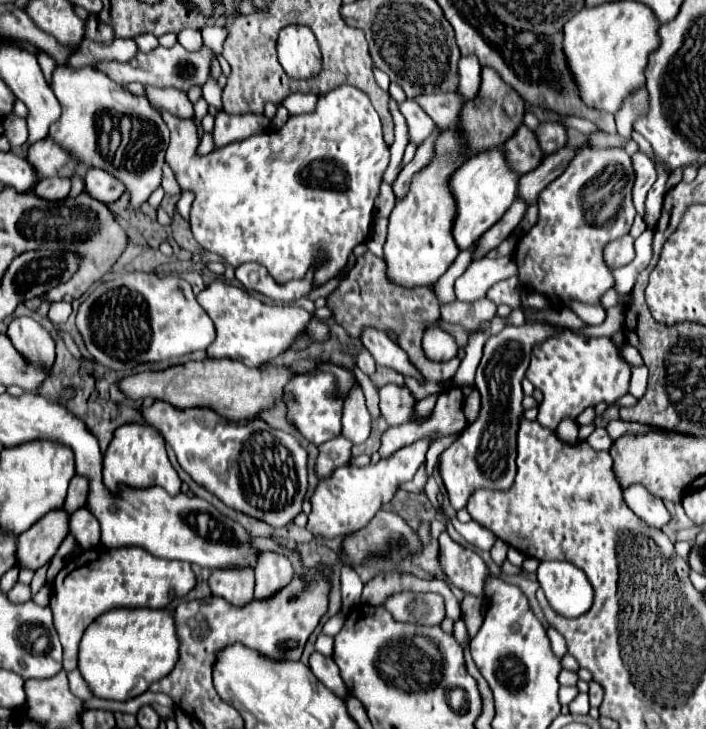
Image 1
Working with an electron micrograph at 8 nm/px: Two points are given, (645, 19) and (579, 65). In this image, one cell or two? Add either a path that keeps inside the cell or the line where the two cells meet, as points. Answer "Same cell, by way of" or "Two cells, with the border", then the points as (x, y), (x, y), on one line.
Same cell, by way of (609, 43)

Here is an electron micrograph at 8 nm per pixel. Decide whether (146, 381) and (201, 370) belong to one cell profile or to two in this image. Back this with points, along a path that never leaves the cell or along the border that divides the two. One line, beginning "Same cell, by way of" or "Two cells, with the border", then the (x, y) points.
Same cell, by way of (174, 372)

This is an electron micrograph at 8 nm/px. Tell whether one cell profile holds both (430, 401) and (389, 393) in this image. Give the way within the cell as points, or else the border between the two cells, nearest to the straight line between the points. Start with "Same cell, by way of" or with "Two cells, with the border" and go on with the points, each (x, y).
Two cells, with the border (411, 420), (411, 417), (415, 410), (414, 407), (417, 401)

